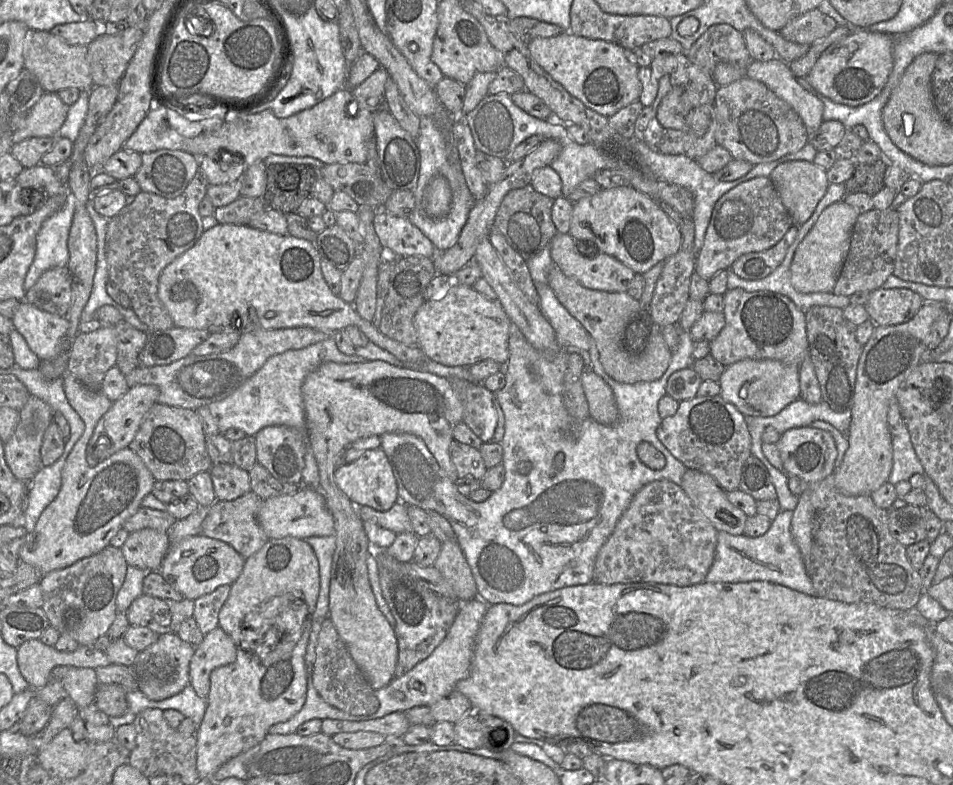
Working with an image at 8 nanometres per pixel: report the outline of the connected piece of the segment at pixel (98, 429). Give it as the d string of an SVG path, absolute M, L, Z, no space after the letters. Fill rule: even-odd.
M136 385L130 387L108 411L100 418L86 447L86 461L95 466L112 454L124 449L133 441L140 424L149 409L158 402L160 391L155 385Z

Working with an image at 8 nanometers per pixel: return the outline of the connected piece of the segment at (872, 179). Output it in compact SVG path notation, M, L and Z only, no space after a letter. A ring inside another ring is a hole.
M882 152L882 158L867 164L856 164L854 173L844 183L847 194L876 195L885 187L885 172L891 163Z

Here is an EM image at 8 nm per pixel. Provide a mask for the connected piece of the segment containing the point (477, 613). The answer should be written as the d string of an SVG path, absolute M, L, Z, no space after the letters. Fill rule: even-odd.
M511 323L510 325L510 334L509 334L509 357L507 361L507 372L506 372L506 384L505 386L498 390L495 395L496 398L501 406L501 409L503 410L504 417L505 417L505 424L504 424L504 437L501 441L501 446L503 449L503 462L502 465L505 468L505 479L503 481L502 486L495 492L492 492L490 497L485 500L484 502L474 502L469 499L468 496L462 495L456 488L454 482L452 482L441 470L439 467L436 459L432 455L432 453L427 448L425 442L409 433L386 433L380 436L381 445L380 448L384 451L384 453L387 456L387 459L391 465L391 468L393 470L393 474L396 479L397 487L398 487L398 496L399 500L404 503L407 506L416 506L419 507L426 512L428 511L435 511L439 513L440 515L444 516L449 523L451 524L453 531L456 535L456 541L458 542L466 560L467 563L471 569L472 575L474 577L476 586L477 586L477 598L474 598L469 601L464 601L459 603L459 611L456 616L456 619L449 629L445 639L443 642L433 651L433 653L428 656L425 660L419 662L415 667L413 667L410 671L408 671L406 674L404 674L401 677L394 678L388 685L385 687L375 690L374 696L379 701L379 708L378 710L370 715L363 715L363 716L354 716L350 715L346 712L343 712L328 703L326 703L322 697L319 695L315 687L313 686L312 682L312 675L313 675L313 669L314 669L314 663L316 658L316 646L318 641L319 632L321 630L320 622L321 620L327 618L329 616L329 590L330 590L330 579L331 579L331 566L332 566L332 559L333 554L336 549L336 536L324 536L324 537L318 537L318 536L312 536L305 538L304 540L312 547L318 562L319 562L319 575L320 575L320 589L319 589L319 595L316 602L316 608L315 611L311 615L311 631L309 636L309 641L305 653L305 667L306 667L306 675L307 675L307 694L306 694L306 700L302 707L302 709L295 714L293 717L291 717L289 720L281 723L274 724L270 727L268 734L280 734L280 735L288 735L296 733L297 728L302 725L303 723L312 720L312 719L336 719L336 720L347 720L347 721L368 721L368 720L374 720L381 717L384 717L390 713L393 712L404 712L406 710L409 710L415 706L419 707L431 707L433 704L441 700L442 698L448 696L453 690L455 690L456 684L465 678L467 678L470 675L471 670L471 664L472 664L472 658L474 654L474 647L476 643L476 637L478 634L478 631L481 626L481 622L484 618L484 615L488 609L488 605L494 605L494 604L511 604L511 605L522 605L531 599L535 598L538 595L551 592L554 590L558 590L561 588L569 587L569 586L577 586L577 585L585 585L589 584L594 581L594 563L596 559L596 555L600 547L603 545L603 543L607 540L607 538L610 536L610 534L613 532L618 520L622 516L623 512L626 510L626 508L629 506L630 502L632 501L634 495L646 484L657 481L657 480L668 480L671 481L677 485L680 486L682 477L686 471L686 467L678 460L676 459L670 451L661 443L661 441L657 438L656 431L659 427L660 423L662 422L662 418L659 415L658 412L658 402L659 400L666 395L666 384L668 378L676 371L691 367L692 363L694 362L694 358L692 356L693 352L693 339L691 338L689 332L682 331L679 329L679 342L678 347L676 351L673 351L671 354L671 361L669 363L669 366L663 376L655 381L651 382L639 382L636 384L626 384L621 383L613 378L611 378L607 372L605 371L601 361L600 361L600 354L598 351L598 348L596 346L595 341L590 335L590 348L589 353L592 360L592 369L593 371L599 375L603 380L612 388L618 412L619 412L619 420L615 425L612 426L606 426L603 424L598 423L595 421L592 417L585 420L582 424L581 431L580 431L580 438L576 439L574 435L571 432L571 420L569 417L569 414L564 406L563 397L562 397L562 389L563 389L563 381L564 381L564 375L565 370L567 368L567 358L568 353L565 348L561 348L557 352L541 352L537 349L535 349L524 337L520 329ZM646 441L649 442L652 446L654 446L659 452L661 452L666 460L665 466L660 470L652 470L648 468L638 457L637 454L637 446L640 442ZM395 691L400 691L404 695L403 700L397 700L395 697Z

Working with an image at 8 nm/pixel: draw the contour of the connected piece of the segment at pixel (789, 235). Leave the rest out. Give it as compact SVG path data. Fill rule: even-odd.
M792 226L779 242L767 250L749 252L738 257L731 270L744 280L760 280L771 274L783 261L789 246L797 235L797 226Z

